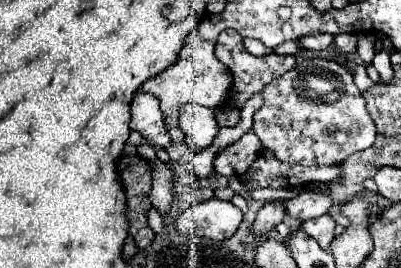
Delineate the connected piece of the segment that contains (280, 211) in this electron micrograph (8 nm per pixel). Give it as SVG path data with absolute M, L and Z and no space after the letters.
M272 202L272 204L262 206L258 210L256 222L252 226L252 236L256 236L256 238L266 236L270 230L274 230L282 222L284 214L286 214L286 208L282 202Z

